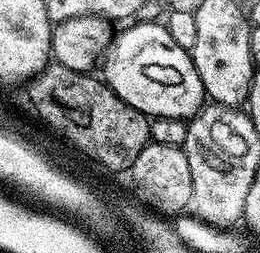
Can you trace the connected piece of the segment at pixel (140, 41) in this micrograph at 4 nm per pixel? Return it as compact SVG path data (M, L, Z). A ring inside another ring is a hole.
M155 20L132 23L129 29L115 34L108 46L109 59L106 84L130 107L134 107L148 118L179 117L191 119L200 112L206 101L202 87L202 79L198 79L198 71L192 62L189 50L178 47L174 39L170 39L170 31Z

